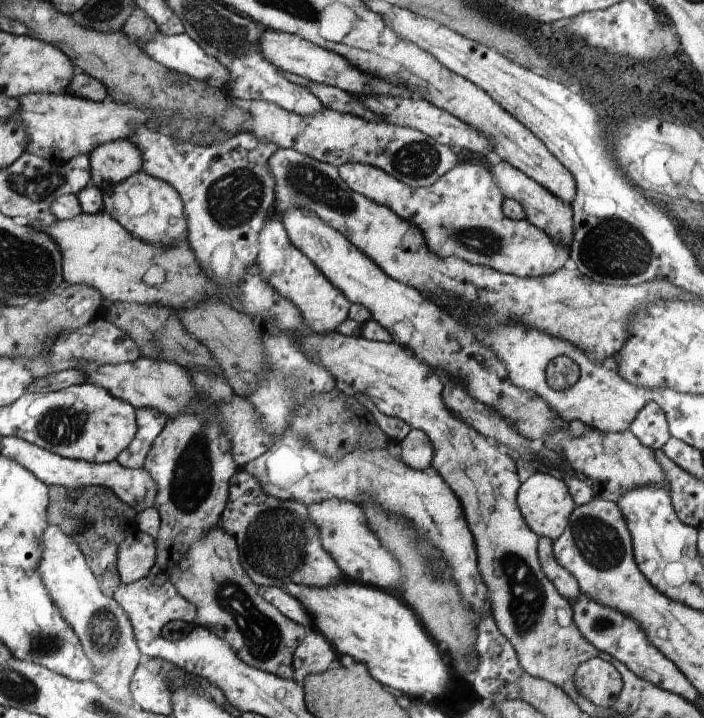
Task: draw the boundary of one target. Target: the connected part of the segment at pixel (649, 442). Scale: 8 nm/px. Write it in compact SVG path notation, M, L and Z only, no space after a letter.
M650 402L638 413L636 420L629 428L632 434L641 439L650 450L660 450L671 437L668 422L662 408L656 402Z

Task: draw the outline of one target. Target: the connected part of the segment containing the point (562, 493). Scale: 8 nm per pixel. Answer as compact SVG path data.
M537 470L522 483L521 492L518 493L518 508L526 515L530 528L540 539L546 537L555 541L560 538L568 528L574 509L577 507L569 485L547 470Z

